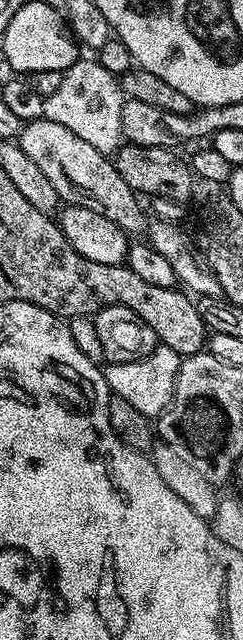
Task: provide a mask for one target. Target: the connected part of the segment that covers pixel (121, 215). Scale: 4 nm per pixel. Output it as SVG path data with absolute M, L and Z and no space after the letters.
M34 119L23 126L22 134L16 142L22 146L24 153L36 161L36 166L52 181L59 200L66 205L80 205L84 209L92 209L92 213L100 213L100 217L108 217L115 225L120 225L127 236L138 237L147 230L148 218L142 212L139 196L116 173L111 156L100 153L100 149L92 149L88 141L83 141L72 133L72 129L64 129L64 125L56 125L56 121Z

